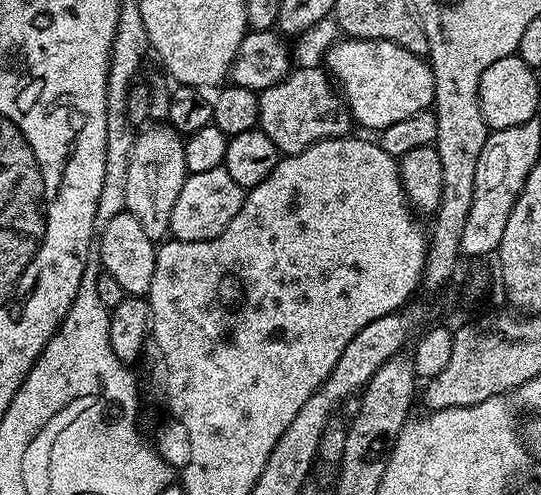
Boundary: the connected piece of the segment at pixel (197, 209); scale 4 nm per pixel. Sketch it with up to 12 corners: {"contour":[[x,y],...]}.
{"contour":[[224,166],[186,176],[172,239],[223,234],[246,189]]}

